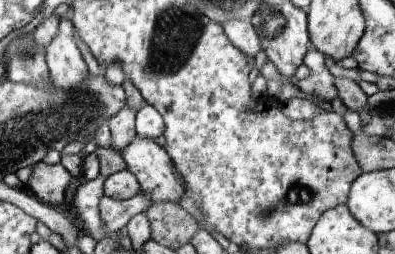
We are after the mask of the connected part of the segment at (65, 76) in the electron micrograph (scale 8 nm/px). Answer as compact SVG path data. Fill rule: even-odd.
M61 19L57 35L45 50L50 80L55 87L61 89L76 87L89 75L82 54L75 44L73 28L71 21Z

